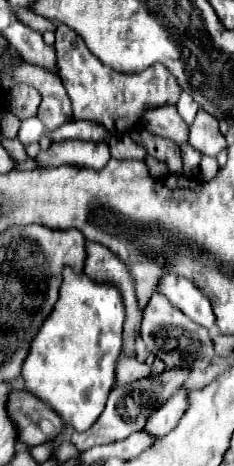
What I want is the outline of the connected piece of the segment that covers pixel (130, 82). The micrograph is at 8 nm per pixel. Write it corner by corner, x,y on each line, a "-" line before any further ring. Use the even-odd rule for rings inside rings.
58,25
56,29
56,61
58,61
56,63
58,75
72,101
74,121
86,119
86,121
100,123
112,135
118,133
116,129
118,121
124,123
120,125
120,133
126,133
134,125
138,125
146,109
156,109
162,105
176,105
178,95
180,95
178,81
172,77
172,73
168,73
168,69
164,69
164,65
156,63
140,73
116,73
112,67
100,63
90,53
90,49
84,47
82,37
72,33
72,29
66,25

